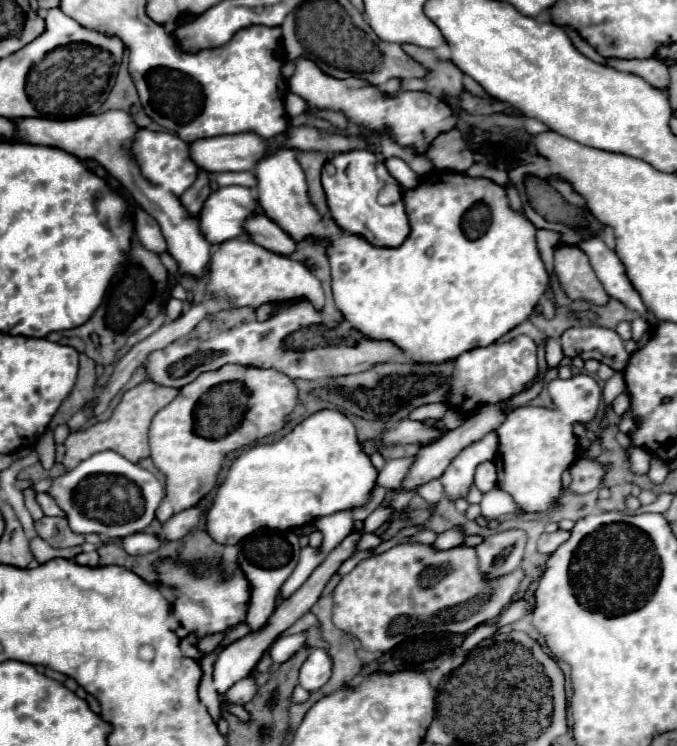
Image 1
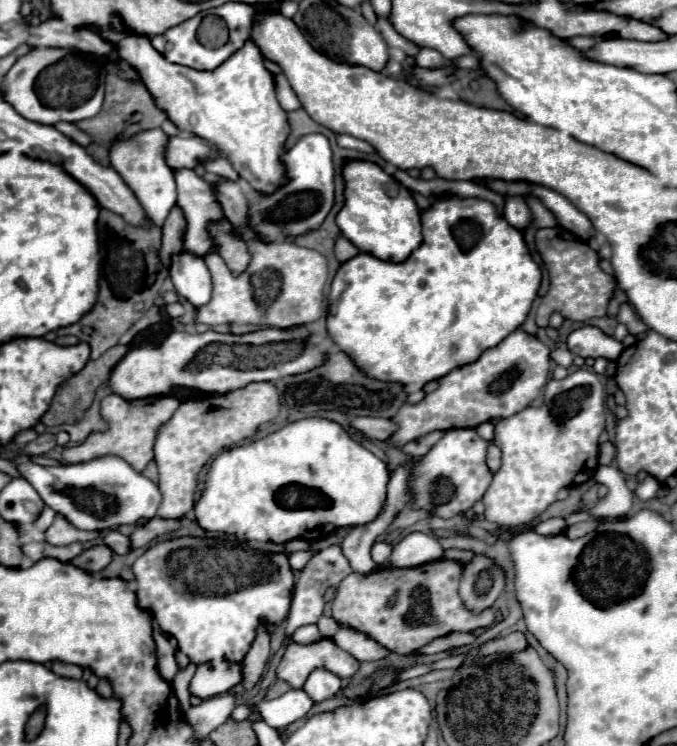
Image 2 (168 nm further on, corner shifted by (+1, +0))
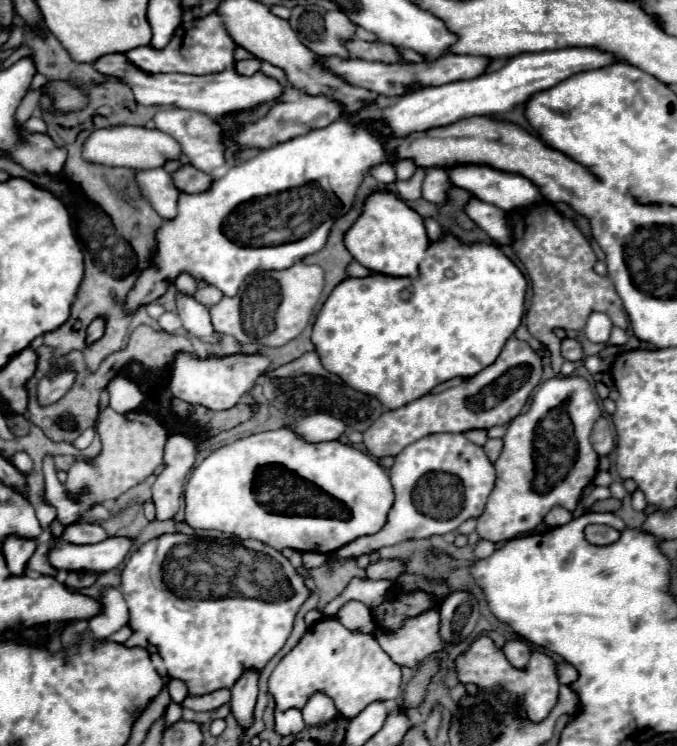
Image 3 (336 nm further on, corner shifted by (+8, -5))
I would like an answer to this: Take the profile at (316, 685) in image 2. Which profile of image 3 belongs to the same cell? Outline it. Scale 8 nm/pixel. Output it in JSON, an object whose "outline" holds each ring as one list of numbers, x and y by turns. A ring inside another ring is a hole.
{"outline":[[316,691,316,693,308,699,308,703,304,705,304,709,302,709,304,721,306,721,306,725,310,725,310,727,322,725,322,723,334,719,336,713,338,713,338,711,336,711,336,707,334,707,332,697,328,697,328,695,320,693,320,691]]}

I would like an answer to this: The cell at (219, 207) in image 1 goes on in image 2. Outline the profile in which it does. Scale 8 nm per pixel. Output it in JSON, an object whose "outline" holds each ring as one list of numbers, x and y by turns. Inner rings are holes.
{"outline":[[189,168,173,170,173,176,175,176,175,184,177,184,177,206,183,210,183,216,187,220,187,234,185,234,183,250,189,252,189,254,193,254,193,256,201,256,203,258,213,248,211,236,207,234,207,222,221,220,223,218,223,208,215,200,213,186,207,184,205,180,201,180,193,170,189,170]]}

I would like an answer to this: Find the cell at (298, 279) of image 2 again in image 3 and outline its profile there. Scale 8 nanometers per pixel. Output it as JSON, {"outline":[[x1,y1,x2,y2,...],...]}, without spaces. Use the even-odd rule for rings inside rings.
{"outline":[[294,263,282,271,254,271,246,277,236,297,222,297,210,307,212,325,218,333,236,337,240,343,262,343,278,347,298,337,310,321,312,309,324,287,324,271,320,265]]}

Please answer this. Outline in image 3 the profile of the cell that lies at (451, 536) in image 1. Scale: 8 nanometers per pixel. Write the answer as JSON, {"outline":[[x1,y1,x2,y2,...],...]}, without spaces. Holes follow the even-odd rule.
{"outline":[[378,559,376,563,370,563,366,567,366,577,368,579,396,581,404,573,406,573,406,561,404,559]]}

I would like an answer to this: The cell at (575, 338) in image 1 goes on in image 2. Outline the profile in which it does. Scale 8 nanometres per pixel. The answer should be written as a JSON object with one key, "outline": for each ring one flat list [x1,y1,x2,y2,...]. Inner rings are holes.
{"outline":[[583,326,575,332,569,334,567,338,567,348,575,356,583,358,607,358,607,360,617,360,619,354,623,352,623,344,617,342,615,338,603,334,595,326]]}

